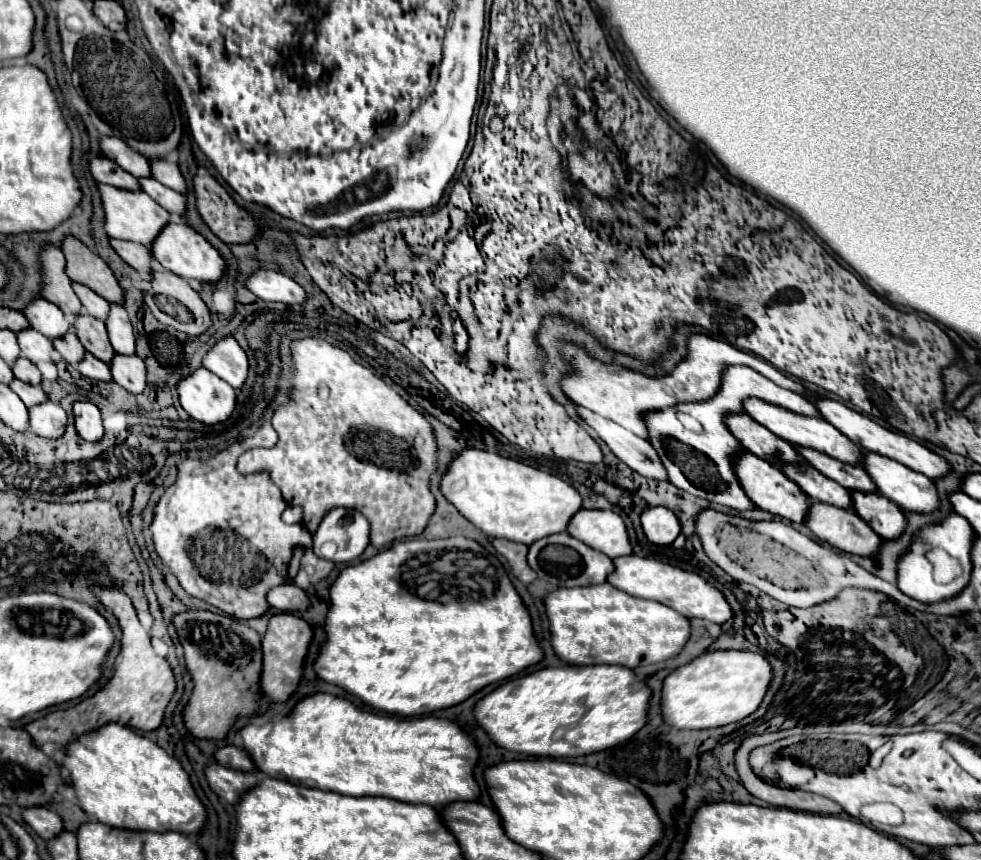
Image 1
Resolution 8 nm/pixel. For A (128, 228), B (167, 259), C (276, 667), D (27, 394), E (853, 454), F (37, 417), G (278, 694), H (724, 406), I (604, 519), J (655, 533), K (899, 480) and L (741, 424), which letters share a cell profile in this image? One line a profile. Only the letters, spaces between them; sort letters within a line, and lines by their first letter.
A
B
C G
D
E
F
H
I
J
K
L

